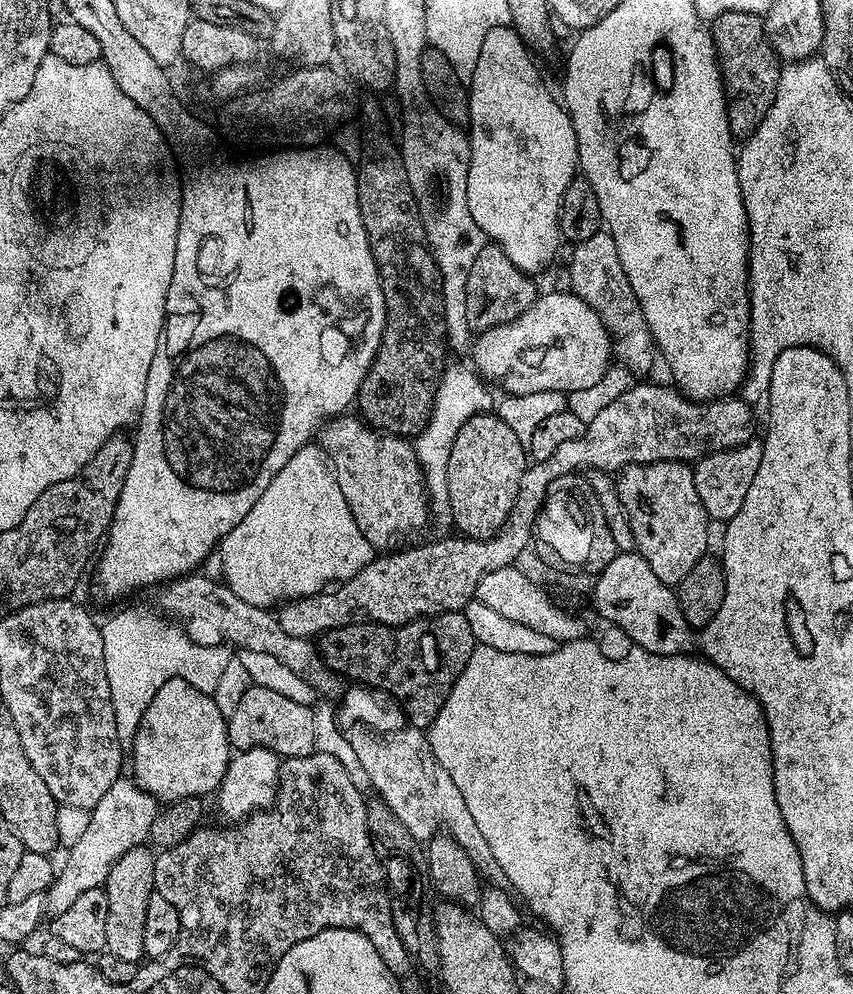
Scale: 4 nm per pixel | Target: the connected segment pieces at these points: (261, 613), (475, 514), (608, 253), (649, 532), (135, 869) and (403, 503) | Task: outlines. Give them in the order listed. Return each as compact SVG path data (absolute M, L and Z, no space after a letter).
M189 573L167 581L160 589L160 604L175 619L180 621L183 631L196 643L204 646L217 646L222 643L238 647L240 650L269 654L292 672L313 685L321 694L334 693L338 688L339 677L324 663L317 645L311 639L295 638L283 630L279 617L271 610L246 603L234 594L228 585L215 583L201 573Z
M497 414L475 416L458 430L458 438L454 438L454 446L450 450L450 466L448 467L448 501L452 511L452 524L463 535L473 540L486 540L496 535L496 531L506 522L510 510L514 506L514 498L518 498L518 486L522 486L524 471L530 463L526 445L518 440L513 430Z
M601 230L594 234L594 238L586 238L571 250L572 261L568 264L568 280L572 283L569 284L570 290L578 298L582 298L582 302L586 302L586 306L590 306L590 310L594 310L598 318L602 318L608 335L612 338L612 351L618 364L628 368L633 374L650 371L652 363L658 360L656 341L652 339L650 326L646 326L646 314L642 314L642 306L638 306L638 298L630 282L626 282L626 270L622 270L622 262L618 259L618 246L614 246L614 238L608 231Z
M663 460L653 464L629 464L615 477L618 498L630 518L630 530L634 530L635 551L650 562L650 570L654 570L662 582L673 586L680 585L682 578L690 574L694 562L709 551L710 521L702 506L702 498L698 498L698 490L694 490L692 470L693 465L683 460Z
M139 844L114 866L110 866L110 874L106 874L106 882L103 890L106 894L107 913L106 913L106 950L110 954L118 954L118 958L126 962L134 962L139 965L145 959L142 937L145 936L146 927L146 905L150 902L150 894L156 891L154 882L154 862L156 852L148 849L148 846Z
M339 414L331 417L318 433L319 447L324 449L334 473L334 482L346 498L350 514L354 514L354 522L358 522L358 530L362 530L362 538L372 544L373 549L388 550L400 540L400 536L408 536L419 528L430 524L430 501L426 487L426 477L420 467L420 459L416 457L415 447L405 437L390 436L364 423L356 414Z

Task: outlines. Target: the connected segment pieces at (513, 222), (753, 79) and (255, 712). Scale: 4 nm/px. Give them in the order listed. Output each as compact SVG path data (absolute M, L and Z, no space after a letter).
M494 26L490 30L490 34L486 34L486 38L482 38L482 46L479 54L470 68L470 87L468 90L468 122L467 127L472 128L472 132L467 133L468 145L470 146L470 174L466 178L466 202L470 202L470 215L474 217L474 222L478 222L478 226L483 230L485 237L491 243L496 244L506 254L506 258L510 258L510 262L514 262L514 266L518 266L518 270L529 274L537 274L556 256L556 251L562 245L562 237L560 234L560 223L558 222L558 214L562 206L562 194L566 194L566 186L570 186L572 180L577 179L578 165L578 146L576 145L576 135L574 134L574 126L570 122L568 112L564 109L563 103L559 99L552 97L550 89L544 85L544 80L540 77L540 72L536 69L533 53L530 51L523 38L511 26Z
M742 10L730 11L711 21L710 31L716 47L716 61L720 63L720 76L724 80L724 100L728 104L728 125L733 137L746 138L754 134L754 130L758 130L765 108L768 108L769 102L774 102L780 81L782 61L768 42L768 35L764 29L764 16L755 16Z
M252 686L243 694L228 721L228 742L236 752L251 748L269 748L281 758L309 756L316 751L314 742L314 711L294 702L275 690Z

